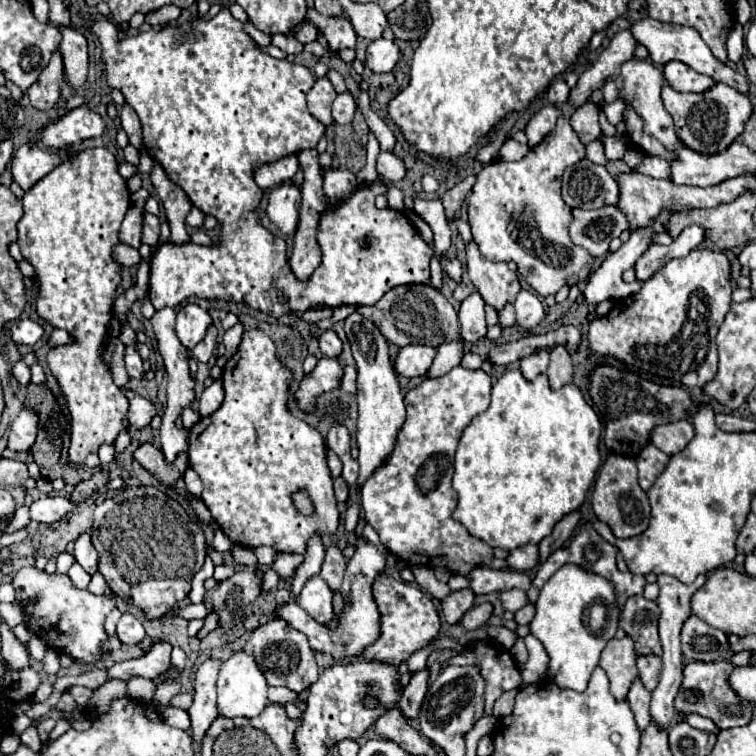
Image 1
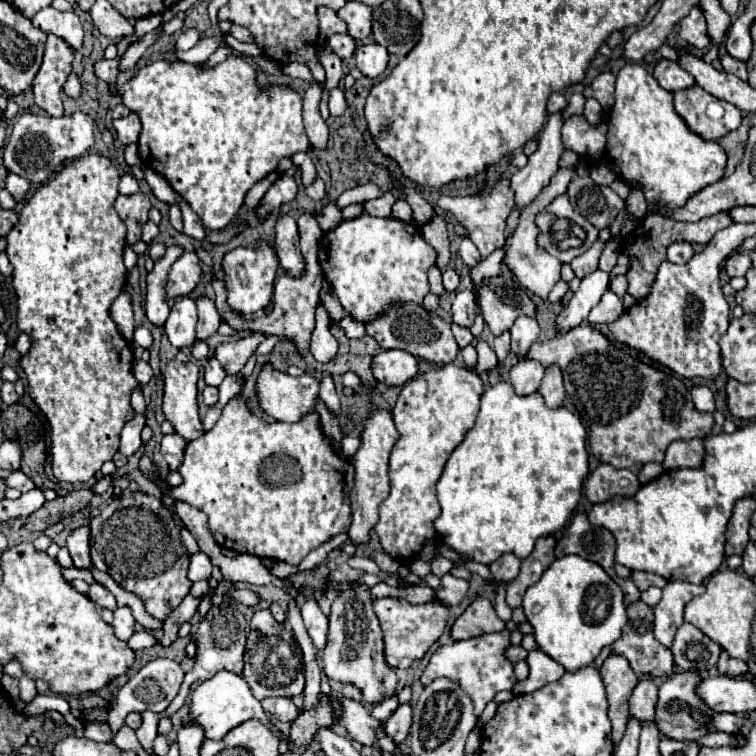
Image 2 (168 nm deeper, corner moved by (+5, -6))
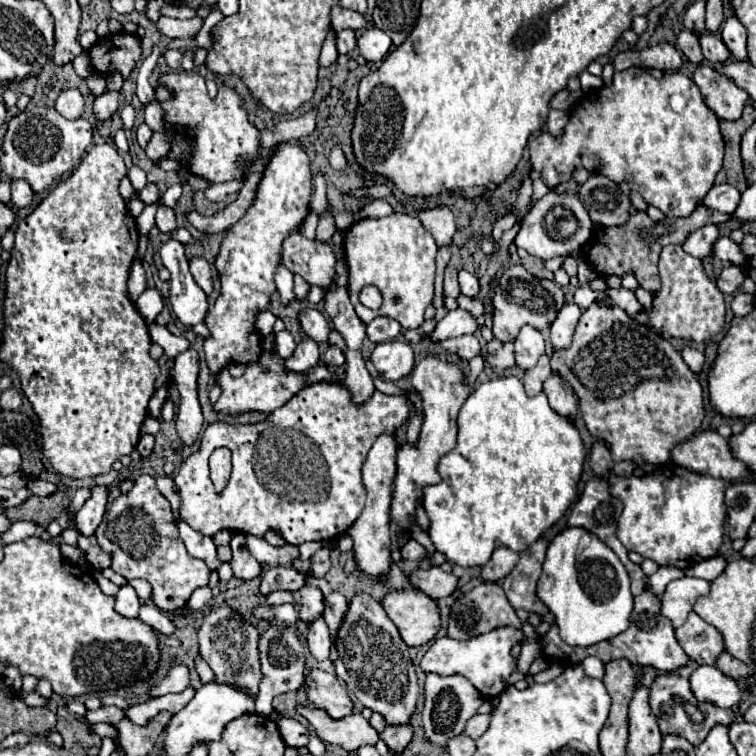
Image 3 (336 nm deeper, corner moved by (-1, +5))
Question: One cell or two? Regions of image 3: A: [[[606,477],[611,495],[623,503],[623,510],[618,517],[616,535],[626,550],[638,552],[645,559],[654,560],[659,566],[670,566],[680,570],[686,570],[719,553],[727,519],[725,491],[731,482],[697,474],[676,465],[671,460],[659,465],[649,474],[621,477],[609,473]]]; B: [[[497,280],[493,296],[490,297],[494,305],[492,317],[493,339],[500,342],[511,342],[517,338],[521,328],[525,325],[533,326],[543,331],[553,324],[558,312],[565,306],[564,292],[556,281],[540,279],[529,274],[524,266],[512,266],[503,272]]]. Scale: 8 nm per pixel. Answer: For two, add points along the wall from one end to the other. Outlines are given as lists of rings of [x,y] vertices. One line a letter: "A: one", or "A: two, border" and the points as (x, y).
A: one
B: one

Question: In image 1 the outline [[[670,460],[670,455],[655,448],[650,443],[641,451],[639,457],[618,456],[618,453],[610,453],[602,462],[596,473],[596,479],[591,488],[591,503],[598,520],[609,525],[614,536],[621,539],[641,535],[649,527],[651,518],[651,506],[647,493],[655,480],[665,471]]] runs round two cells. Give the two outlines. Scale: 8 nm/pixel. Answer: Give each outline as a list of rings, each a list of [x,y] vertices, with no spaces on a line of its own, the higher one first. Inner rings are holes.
[[[650,443],[641,451],[639,457],[636,457],[638,467],[638,482],[643,491],[648,491],[655,480],[665,471],[670,460],[670,455],[655,448]]]
[[[610,453],[602,462],[596,473],[596,479],[591,488],[591,503],[598,520],[609,525],[614,536],[621,539],[641,535],[649,527],[651,518],[651,506],[647,493],[641,489],[638,482],[638,467],[636,459],[618,456],[618,453]]]

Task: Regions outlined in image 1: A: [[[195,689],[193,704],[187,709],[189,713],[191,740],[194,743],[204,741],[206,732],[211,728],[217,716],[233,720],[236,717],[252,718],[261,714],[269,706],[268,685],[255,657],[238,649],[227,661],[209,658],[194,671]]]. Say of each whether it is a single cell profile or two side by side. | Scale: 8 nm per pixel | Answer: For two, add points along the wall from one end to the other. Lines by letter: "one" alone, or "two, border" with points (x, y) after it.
A: two, border (222, 662), (215, 682), (216, 708), (219, 715)

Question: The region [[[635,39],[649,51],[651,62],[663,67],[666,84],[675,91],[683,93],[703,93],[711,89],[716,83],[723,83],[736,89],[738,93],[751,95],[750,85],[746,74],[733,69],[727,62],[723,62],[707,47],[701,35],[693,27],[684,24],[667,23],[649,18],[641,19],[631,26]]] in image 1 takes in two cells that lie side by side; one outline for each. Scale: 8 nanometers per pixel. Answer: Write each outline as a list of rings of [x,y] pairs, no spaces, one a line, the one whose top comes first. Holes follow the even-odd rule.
[[[648,16],[646,19],[643,18],[634,23],[630,30],[638,43],[647,48],[650,55],[649,60],[653,64],[664,67],[669,61],[681,61],[681,63],[685,63],[693,71],[708,75],[716,83],[729,85],[729,87],[736,89],[738,93],[751,95],[749,92],[751,84],[749,84],[746,74],[739,73],[731,65],[728,65],[727,62],[717,59],[711,49],[705,44],[705,41],[701,39],[701,35],[693,27],[687,27],[684,24],[661,22]]]
[[[669,61],[663,67],[666,84],[673,87],[675,91],[683,93],[703,93],[706,89],[711,89],[716,85],[715,80],[697,73],[681,61]]]

